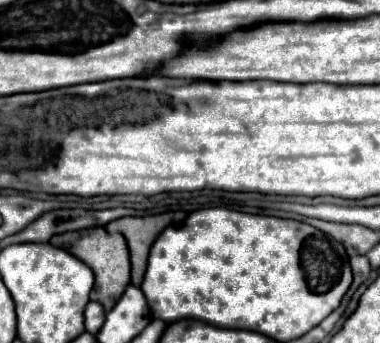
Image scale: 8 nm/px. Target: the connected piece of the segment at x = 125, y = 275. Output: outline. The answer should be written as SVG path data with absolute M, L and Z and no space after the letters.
M90 228L82 234L78 234L70 244L68 240L62 244L70 254L80 258L88 268L94 272L94 292L90 294L92 302L100 302L104 310L108 312L114 302L120 298L120 294L126 290L130 284L130 258L128 258L128 246L122 234L108 234L104 228Z

